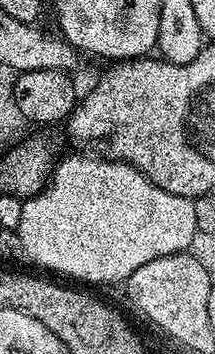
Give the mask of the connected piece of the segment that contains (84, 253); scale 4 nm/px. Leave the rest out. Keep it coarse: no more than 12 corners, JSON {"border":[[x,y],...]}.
{"border":[[70,156],[16,231],[25,259],[121,285],[189,249],[194,200]]}

